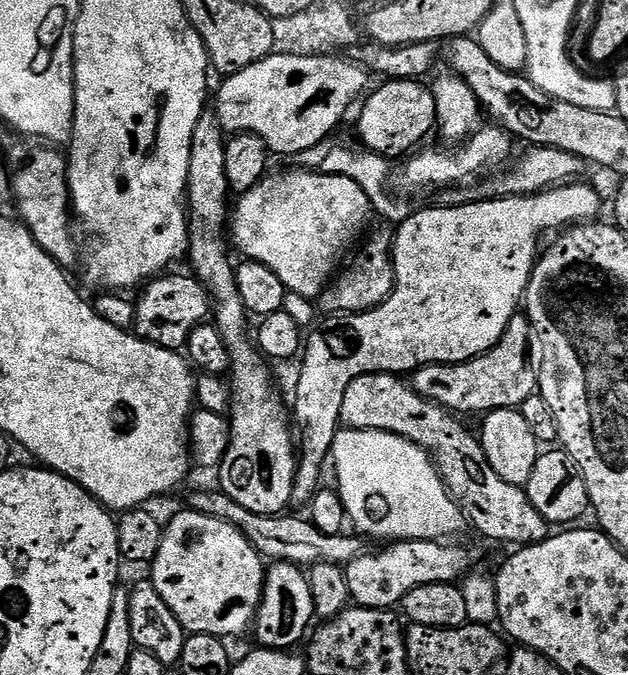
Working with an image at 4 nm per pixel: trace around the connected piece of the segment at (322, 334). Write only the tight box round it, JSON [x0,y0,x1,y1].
[290,183,600,505]

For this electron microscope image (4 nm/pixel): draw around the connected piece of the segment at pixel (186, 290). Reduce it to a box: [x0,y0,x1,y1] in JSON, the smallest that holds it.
[134,274,214,350]

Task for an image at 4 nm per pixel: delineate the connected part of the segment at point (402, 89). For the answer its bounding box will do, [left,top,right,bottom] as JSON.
[356,80,436,158]

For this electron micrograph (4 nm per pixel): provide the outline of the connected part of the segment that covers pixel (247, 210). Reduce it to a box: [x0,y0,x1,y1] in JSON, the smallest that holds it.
[230,172,373,298]

